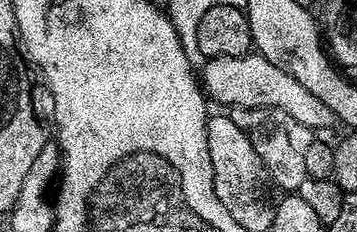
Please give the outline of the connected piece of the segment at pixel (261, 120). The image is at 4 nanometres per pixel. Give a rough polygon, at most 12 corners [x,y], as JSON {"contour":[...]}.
{"contour":[[232,107],[268,177],[281,192],[307,178],[315,141],[276,108]]}

